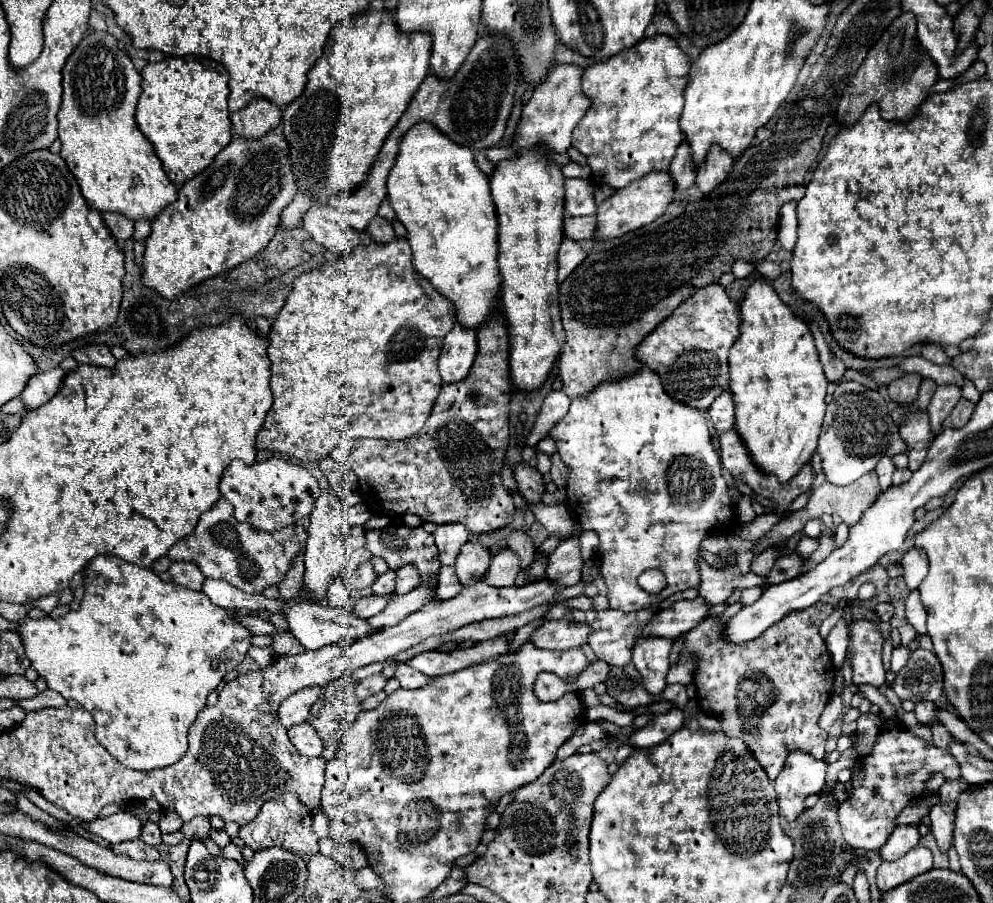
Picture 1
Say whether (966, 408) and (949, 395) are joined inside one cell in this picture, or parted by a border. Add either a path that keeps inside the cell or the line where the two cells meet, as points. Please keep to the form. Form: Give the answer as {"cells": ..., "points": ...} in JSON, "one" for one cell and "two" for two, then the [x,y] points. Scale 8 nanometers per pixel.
{"cells":"two","points":[[943,429],[942,423],[944,419],[950,415],[958,401],[963,399]]}

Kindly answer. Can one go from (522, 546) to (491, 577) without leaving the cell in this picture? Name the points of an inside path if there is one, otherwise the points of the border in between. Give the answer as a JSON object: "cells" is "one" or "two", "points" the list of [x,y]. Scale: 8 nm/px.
{"cells":"two","points":[[505,546],[509,550],[514,551],[520,560],[520,572],[514,586]]}

